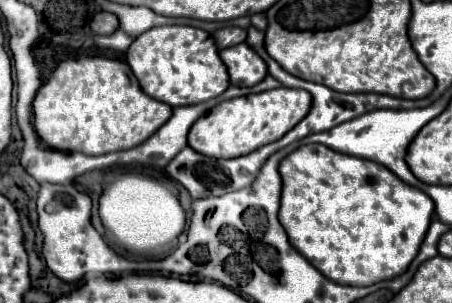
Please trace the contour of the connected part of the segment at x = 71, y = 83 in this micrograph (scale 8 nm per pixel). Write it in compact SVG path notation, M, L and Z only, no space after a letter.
M80 55L62 61L34 99L36 133L52 149L104 155L140 145L172 115L172 107L148 97L128 63L108 57Z

